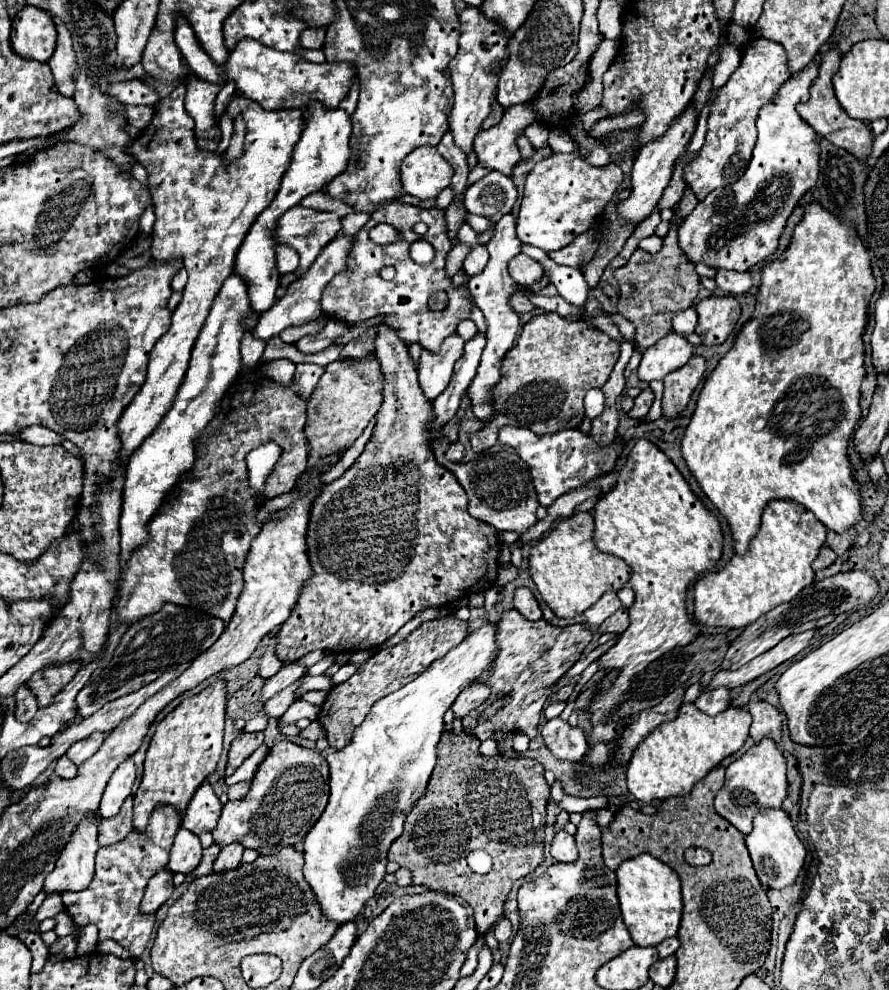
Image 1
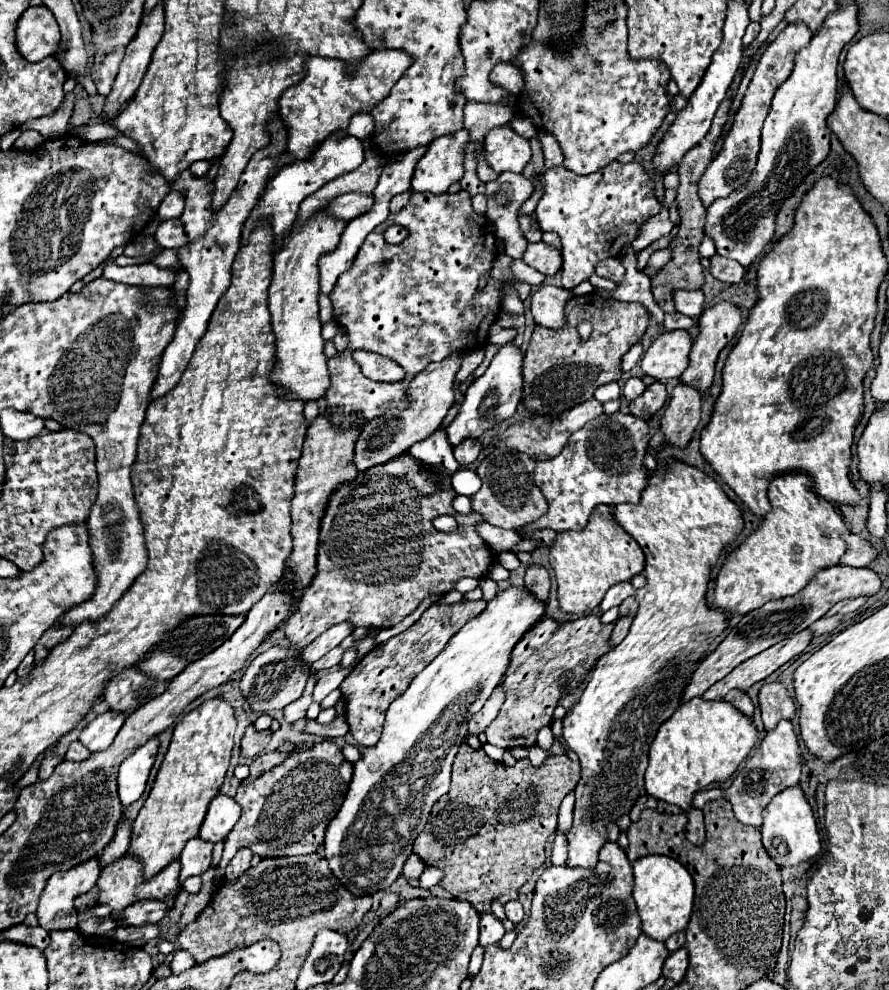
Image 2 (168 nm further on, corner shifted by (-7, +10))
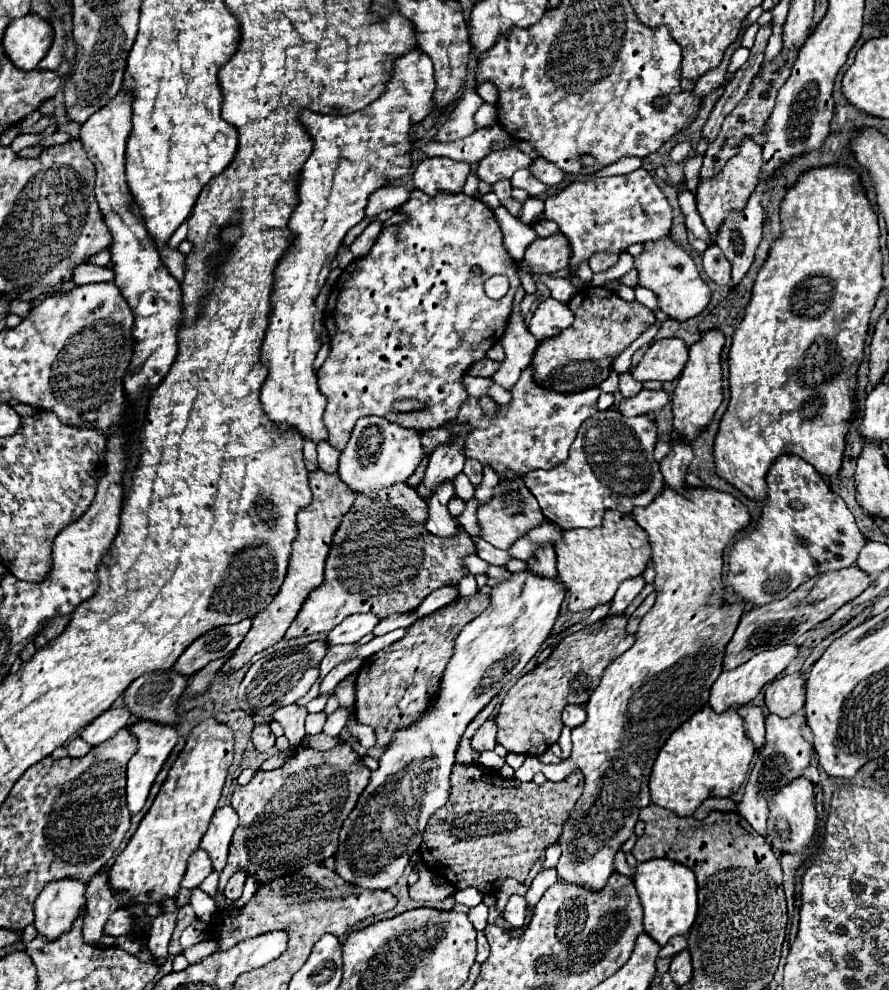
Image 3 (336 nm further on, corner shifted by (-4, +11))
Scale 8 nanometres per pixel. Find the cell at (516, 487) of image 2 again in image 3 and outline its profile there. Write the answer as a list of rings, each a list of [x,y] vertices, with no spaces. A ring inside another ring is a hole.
[[[515,475],[501,479],[499,485],[495,487],[493,501],[487,503],[487,505],[481,505],[477,509],[477,523],[481,527],[481,537],[487,543],[495,545],[497,549],[509,549],[519,537],[527,535],[531,529],[535,529],[543,521],[545,521],[545,517],[543,517],[543,513],[537,505],[537,499],[525,487],[523,477],[515,477]]]

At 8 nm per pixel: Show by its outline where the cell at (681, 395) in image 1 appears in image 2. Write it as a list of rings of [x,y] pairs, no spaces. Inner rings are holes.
[[[684,382],[674,386],[660,422],[666,442],[674,446],[686,446],[690,442],[700,422],[700,404],[702,398],[692,386],[684,386]]]

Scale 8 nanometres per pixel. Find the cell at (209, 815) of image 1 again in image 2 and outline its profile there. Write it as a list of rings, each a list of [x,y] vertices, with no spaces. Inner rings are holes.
[[[218,794],[216,798],[212,798],[208,806],[206,818],[200,826],[200,838],[210,842],[224,840],[238,822],[238,818],[240,818],[240,806],[236,804],[236,800],[226,794]]]

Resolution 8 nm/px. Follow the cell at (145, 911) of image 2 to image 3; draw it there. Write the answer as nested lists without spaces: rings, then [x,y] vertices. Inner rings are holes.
[[[117,909],[105,923],[103,927],[103,935],[111,935],[111,937],[119,937],[119,935],[129,935],[131,929],[135,927],[135,921],[131,917],[129,911],[125,909]]]

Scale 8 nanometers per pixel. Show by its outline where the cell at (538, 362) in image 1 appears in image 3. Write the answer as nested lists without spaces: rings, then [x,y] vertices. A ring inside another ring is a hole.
[[[605,287],[581,289],[575,295],[573,325],[565,329],[565,333],[539,343],[531,363],[535,369],[535,379],[539,385],[561,393],[575,393],[597,387],[607,379],[615,357],[653,323],[655,315],[639,301],[627,303]]]

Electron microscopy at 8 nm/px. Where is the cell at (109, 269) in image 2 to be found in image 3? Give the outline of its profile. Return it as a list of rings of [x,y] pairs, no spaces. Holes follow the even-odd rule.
[[[81,263],[77,269],[73,269],[73,283],[77,287],[87,285],[87,283],[101,283],[101,281],[113,281],[115,273],[109,267],[97,267],[97,265],[87,265]]]

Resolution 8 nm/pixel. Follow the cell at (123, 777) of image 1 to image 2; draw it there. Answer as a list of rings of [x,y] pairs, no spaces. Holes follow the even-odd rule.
[[[152,738],[120,764],[118,798],[122,806],[130,806],[134,800],[142,796],[156,752],[158,752],[158,738]]]

